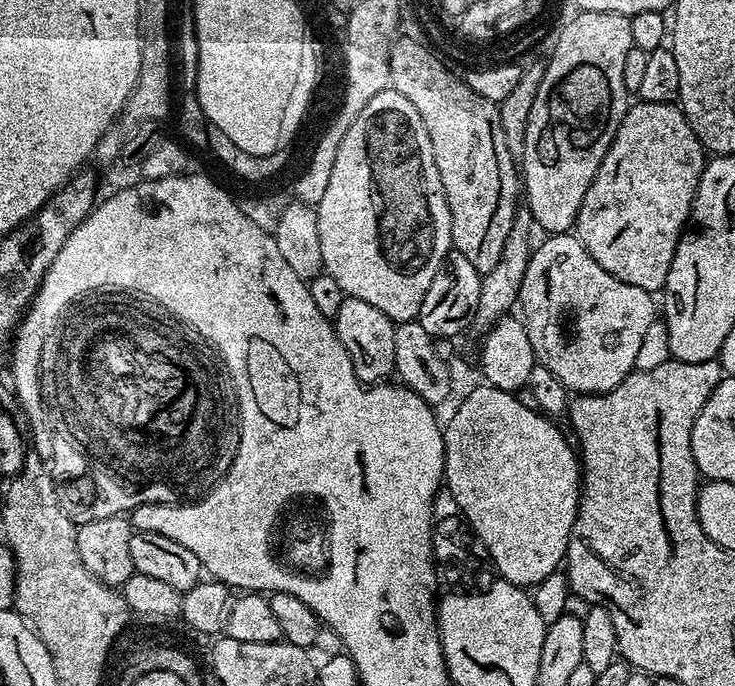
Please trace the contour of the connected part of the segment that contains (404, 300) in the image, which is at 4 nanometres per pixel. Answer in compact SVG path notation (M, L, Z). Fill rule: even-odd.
M389 86L384 91L374 94L374 98L370 98L370 102L366 102L366 106L362 109L362 114L358 114L358 118L354 118L350 130L346 130L346 134L342 138L342 146L338 146L338 158L334 158L334 170L330 173L330 183L326 186L326 194L322 194L322 202L315 205L315 210L316 221L318 222L318 242L320 243L320 263L323 271L328 272L330 278L334 278L334 282L338 282L338 286L342 286L345 297L353 296L365 302L370 302L375 309L382 310L386 317L395 322L417 319L422 306L422 298L426 298L426 290L430 290L430 282L434 282L434 274L438 274L442 262L448 257L452 248L452 219L450 218L448 203L446 202L446 194L442 190L442 178L438 178L438 166L434 166L434 150L430 150L430 134L426 134L426 126L422 126L422 118L418 118L418 110L414 110L414 106L407 98L402 98L402 94L398 94L395 88Z

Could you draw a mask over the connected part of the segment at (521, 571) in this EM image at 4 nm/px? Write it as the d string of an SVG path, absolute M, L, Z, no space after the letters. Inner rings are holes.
M483 387L474 389L457 406L448 424L446 420L443 425L443 483L454 502L458 502L468 525L483 542L487 559L496 563L500 571L497 573L511 584L528 590L542 583L565 563L570 530L580 508L582 465L569 437L564 437L544 412L532 406L527 408L513 393Z

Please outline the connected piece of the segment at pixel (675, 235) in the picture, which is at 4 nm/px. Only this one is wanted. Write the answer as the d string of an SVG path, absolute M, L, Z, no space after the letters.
M636 102L629 107L627 114L622 118L618 126L618 134L614 134L614 142L606 150L606 158L598 166L598 174L590 182L590 190L586 190L586 198L582 198L582 206L578 210L578 218L574 225L574 235L586 246L588 253L606 270L606 274L614 274L622 282L630 282L630 286L638 286L642 290L656 294L661 291L670 274L670 262L674 262L674 254L681 236L684 235L690 224L692 203L698 190L700 175L706 163L706 149L694 134L690 122L684 117L683 112L675 103L659 104L658 102Z

